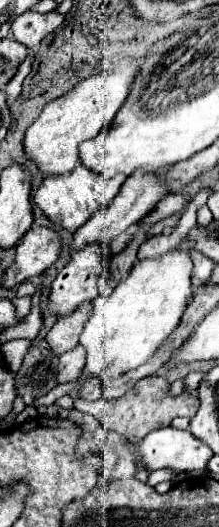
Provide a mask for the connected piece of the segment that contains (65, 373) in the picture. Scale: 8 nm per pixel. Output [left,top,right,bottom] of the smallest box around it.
[56,347,86,385]

